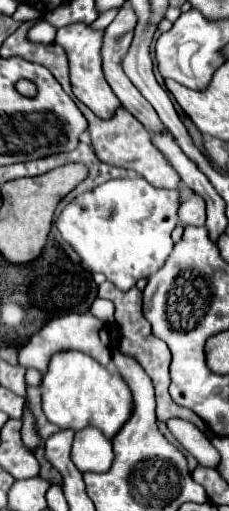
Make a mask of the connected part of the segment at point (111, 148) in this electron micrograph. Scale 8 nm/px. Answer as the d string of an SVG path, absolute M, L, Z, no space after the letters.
M77 103L77 107L81 109L81 113L85 115L85 119L89 123L87 131L91 135L91 139L93 139L91 149L103 163L123 167L123 169L133 169L137 175L145 177L151 185L161 187L161 189L177 189L179 187L179 183L181 183L179 175L175 173L175 169L169 167L169 163L161 155L161 151L153 147L147 129L127 109L119 107L115 117L111 117L109 121L103 121L103 119L95 117L83 103Z

